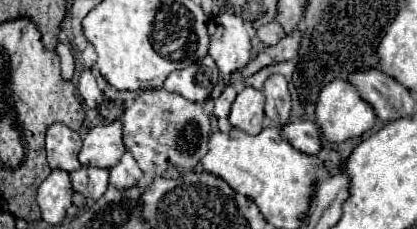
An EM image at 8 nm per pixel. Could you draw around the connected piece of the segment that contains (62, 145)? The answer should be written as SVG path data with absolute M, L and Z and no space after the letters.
M53 123L47 129L47 161L51 169L75 171L81 167L77 155L81 149L81 137L77 131L63 123Z

